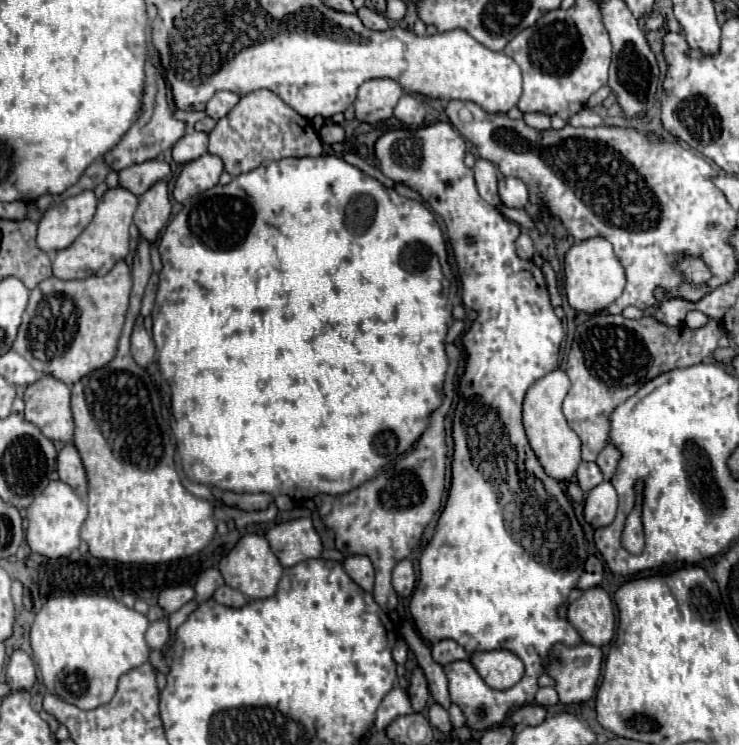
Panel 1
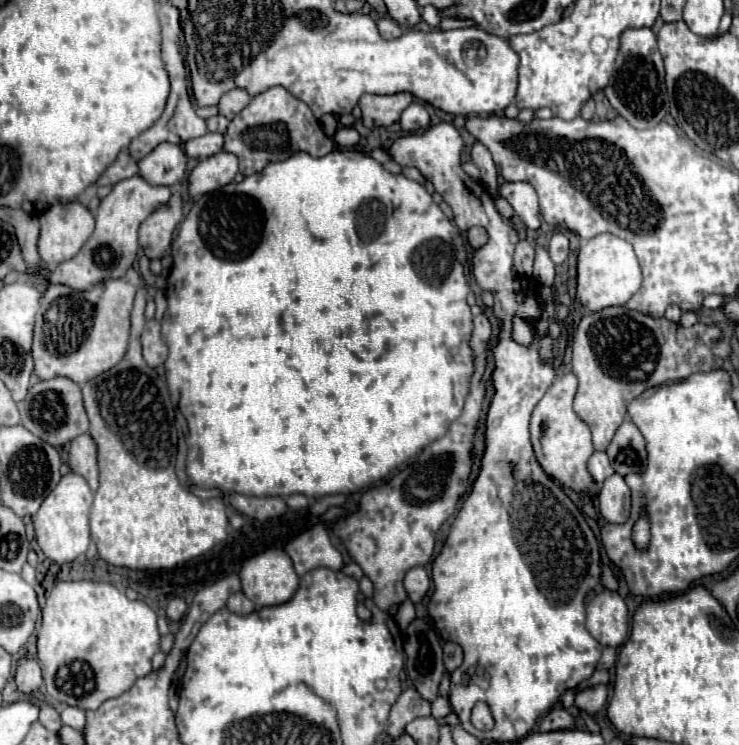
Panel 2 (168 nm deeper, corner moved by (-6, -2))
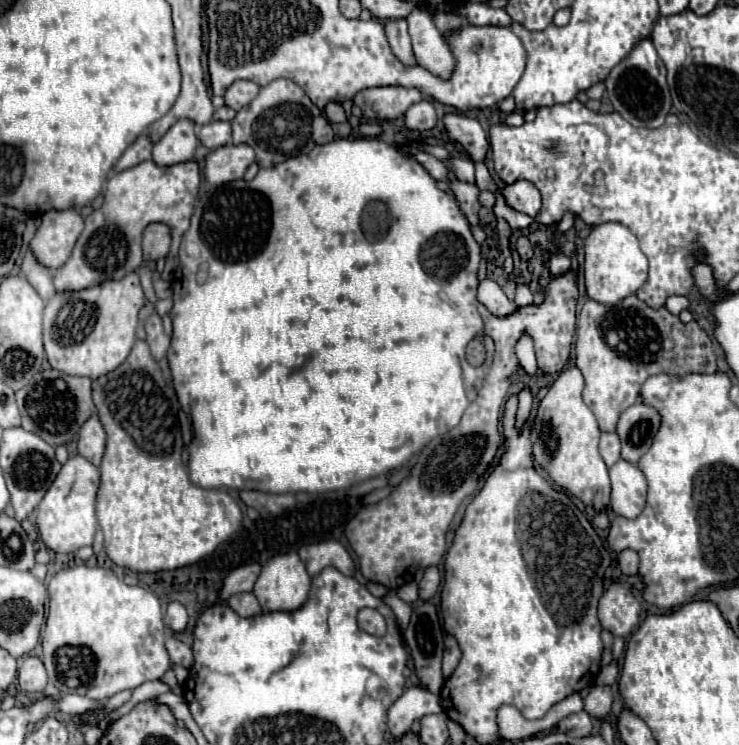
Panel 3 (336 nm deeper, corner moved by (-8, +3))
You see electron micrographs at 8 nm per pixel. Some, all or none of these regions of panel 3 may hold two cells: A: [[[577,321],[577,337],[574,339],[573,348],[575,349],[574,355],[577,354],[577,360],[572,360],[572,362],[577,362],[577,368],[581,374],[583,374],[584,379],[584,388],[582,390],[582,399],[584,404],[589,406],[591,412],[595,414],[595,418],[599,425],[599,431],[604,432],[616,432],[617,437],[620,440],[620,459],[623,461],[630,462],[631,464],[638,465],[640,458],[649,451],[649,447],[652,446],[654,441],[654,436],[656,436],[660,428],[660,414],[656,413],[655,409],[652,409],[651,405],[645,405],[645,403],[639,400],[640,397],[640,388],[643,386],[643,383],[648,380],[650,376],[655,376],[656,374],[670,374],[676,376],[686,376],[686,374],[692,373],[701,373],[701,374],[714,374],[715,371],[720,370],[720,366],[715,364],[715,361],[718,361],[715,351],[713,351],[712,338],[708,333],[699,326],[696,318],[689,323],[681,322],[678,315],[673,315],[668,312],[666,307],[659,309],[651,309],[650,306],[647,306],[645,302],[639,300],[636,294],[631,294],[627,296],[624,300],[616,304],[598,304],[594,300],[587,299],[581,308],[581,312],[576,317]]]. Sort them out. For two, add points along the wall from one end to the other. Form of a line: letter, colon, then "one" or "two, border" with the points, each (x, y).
A: two, border (639, 400), (629, 405), (619, 415), (615, 425), (616, 431)

